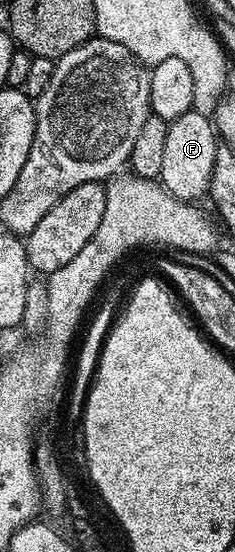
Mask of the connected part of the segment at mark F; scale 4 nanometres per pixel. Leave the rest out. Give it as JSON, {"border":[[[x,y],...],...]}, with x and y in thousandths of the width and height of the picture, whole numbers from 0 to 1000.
{"border":[[[817,199],[779,205],[779,212],[715,217],[681,332],[787,368],[868,362],[898,328],[898,306],[915,306],[928,268],[932,246],[894,210]]]}

